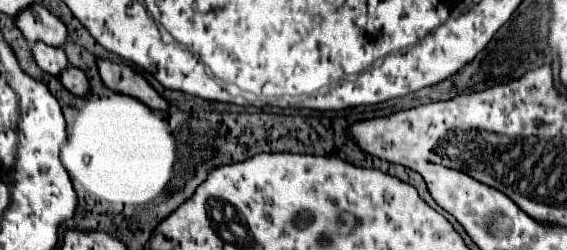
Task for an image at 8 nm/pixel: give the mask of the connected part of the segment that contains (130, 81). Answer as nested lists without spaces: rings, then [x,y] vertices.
[[[100,58],[96,60],[96,66],[98,66],[102,82],[110,90],[130,94],[130,96],[142,100],[144,104],[148,104],[150,108],[156,108],[156,110],[168,108],[166,100],[162,100],[158,96],[158,92],[134,68],[130,68],[126,64],[116,64],[110,60],[100,60]]]

